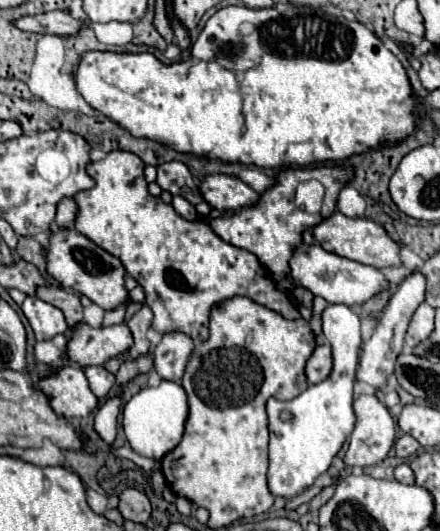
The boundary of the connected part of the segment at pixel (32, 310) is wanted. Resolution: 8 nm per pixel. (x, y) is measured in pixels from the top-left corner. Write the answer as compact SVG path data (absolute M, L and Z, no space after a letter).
M26 297L26 301L22 303L22 311L34 329L36 341L52 339L54 335L68 331L62 311L38 297Z

